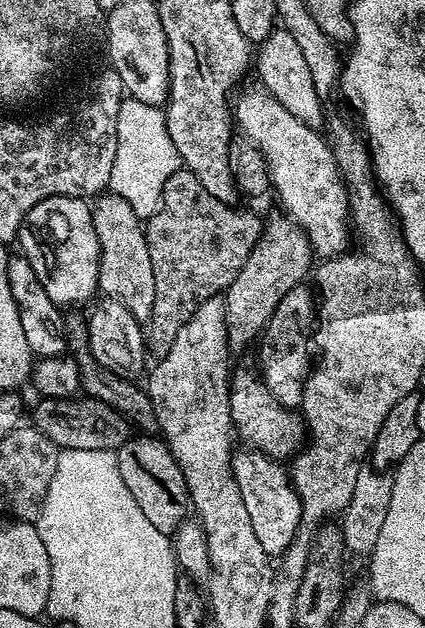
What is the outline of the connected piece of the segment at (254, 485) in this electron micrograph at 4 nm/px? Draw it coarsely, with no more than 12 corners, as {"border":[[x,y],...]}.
{"border":[[235,449],[230,469],[256,540],[281,559],[300,496],[281,461]]}

